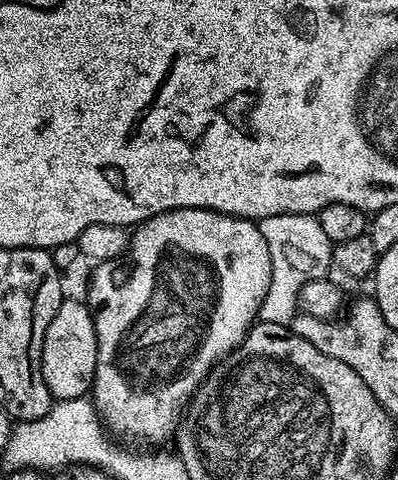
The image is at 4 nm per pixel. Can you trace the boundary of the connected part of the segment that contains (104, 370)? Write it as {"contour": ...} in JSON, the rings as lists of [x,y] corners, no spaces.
{"contour":[[[175,209],[153,215],[145,222],[136,224],[135,230],[130,234],[129,245],[125,252],[118,259],[98,263],[92,269],[94,270],[93,280],[89,283],[87,302],[89,310],[93,312],[93,325],[97,338],[97,360],[91,390],[93,407],[101,416],[101,422],[106,428],[114,436],[122,435],[122,437],[117,436],[122,440],[146,439],[149,443],[165,443],[169,439],[170,442],[193,394],[205,382],[209,372],[241,344],[243,337],[258,318],[261,302],[272,277],[271,257],[269,257],[267,243],[260,233],[258,224],[252,219],[241,219],[237,215],[224,215],[207,209]]]}

